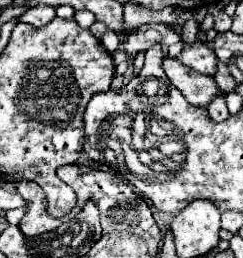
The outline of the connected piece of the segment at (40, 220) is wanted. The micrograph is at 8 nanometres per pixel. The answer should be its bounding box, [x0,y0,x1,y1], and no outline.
[17,181,69,239]

